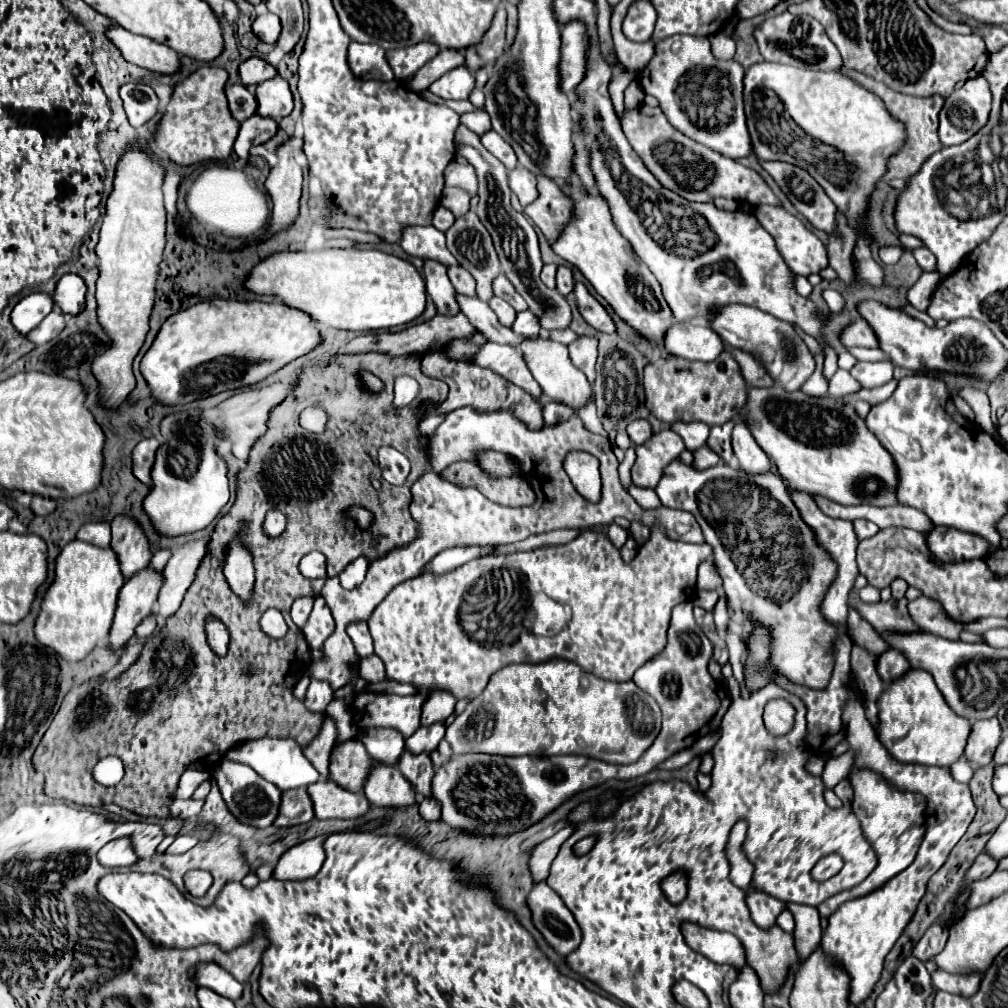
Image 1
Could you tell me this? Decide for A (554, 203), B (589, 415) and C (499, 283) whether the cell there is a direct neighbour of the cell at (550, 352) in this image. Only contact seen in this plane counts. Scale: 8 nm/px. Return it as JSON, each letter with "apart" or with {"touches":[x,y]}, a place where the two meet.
{"A":"apart","B":{"touches":[584,403]},"C":"apart"}

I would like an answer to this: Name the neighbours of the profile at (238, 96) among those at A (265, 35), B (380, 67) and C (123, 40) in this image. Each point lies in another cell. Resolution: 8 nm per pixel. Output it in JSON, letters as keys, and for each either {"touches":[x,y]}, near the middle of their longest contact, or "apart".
{"A":"apart","B":"apart","C":"apart"}

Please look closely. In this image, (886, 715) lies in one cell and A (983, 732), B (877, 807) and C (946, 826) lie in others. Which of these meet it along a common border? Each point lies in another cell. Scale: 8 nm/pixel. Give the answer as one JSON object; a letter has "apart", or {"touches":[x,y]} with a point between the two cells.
{"A":{"touches":[967,740]},"B":"apart","C":{"touches":[906,762]}}

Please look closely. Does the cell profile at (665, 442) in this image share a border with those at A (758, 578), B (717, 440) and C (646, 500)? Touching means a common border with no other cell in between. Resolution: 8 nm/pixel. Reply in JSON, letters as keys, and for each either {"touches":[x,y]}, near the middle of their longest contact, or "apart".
{"A":{"touches":[663,471]},"B":"apart","C":{"touches":[641,486]}}

